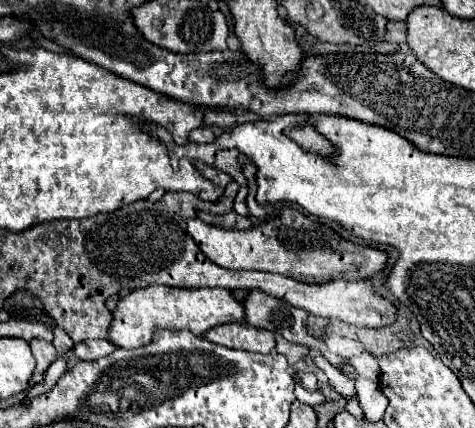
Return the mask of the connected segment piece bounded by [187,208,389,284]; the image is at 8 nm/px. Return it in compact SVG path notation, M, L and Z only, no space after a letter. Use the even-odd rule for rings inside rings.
M285 208L281 214L267 218L263 224L251 230L225 230L205 224L199 218L191 218L187 220L187 232L205 252L205 256L217 266L229 270L275 272L305 284L325 284L337 278L371 278L373 274L383 272L389 260L389 254L379 248L359 246L351 240L341 238L335 230L327 226L315 226L309 216L297 212L295 208Z

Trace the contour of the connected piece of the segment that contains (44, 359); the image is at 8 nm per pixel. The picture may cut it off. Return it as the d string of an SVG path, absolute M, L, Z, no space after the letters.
M33 338L29 342L29 346L31 346L33 356L37 360L37 370L35 370L33 380L35 382L41 382L43 376L45 376L45 372L47 372L47 368L49 368L49 364L57 358L57 350L55 350L55 346L51 342L47 342L43 338Z

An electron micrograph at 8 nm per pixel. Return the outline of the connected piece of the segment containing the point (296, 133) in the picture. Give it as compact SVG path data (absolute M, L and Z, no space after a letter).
M303 124L303 126L291 126L291 128L285 128L285 134L293 140L293 142L297 142L305 152L317 152L317 154L321 154L323 158L331 158L331 154L335 154L335 148L333 148L333 144L323 136L323 134L319 134L317 130L315 130L315 126L313 124Z

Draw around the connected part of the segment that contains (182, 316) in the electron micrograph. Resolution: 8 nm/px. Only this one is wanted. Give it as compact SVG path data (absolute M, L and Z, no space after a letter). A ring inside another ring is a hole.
M147 286L119 298L111 316L113 320L107 330L107 340L117 348L141 348L147 340L151 340L157 328L189 330L195 336L203 336L213 326L241 322L245 318L245 312L241 302L237 302L233 294L223 288L183 290L173 286Z

